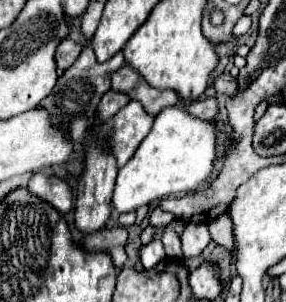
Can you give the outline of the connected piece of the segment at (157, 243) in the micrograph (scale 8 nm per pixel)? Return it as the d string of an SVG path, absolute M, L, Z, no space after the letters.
M154 239L140 251L140 261L145 269L154 268L164 258L166 258L166 253L162 241L159 239Z

